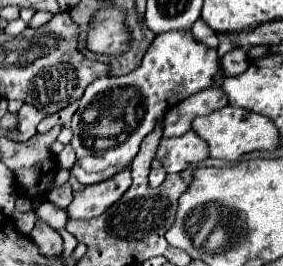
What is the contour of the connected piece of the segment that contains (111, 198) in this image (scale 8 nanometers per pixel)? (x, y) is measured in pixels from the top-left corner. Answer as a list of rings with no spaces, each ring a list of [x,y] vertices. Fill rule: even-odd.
[[[122,171],[114,179],[106,179],[106,183],[96,183],[94,187],[84,187],[74,193],[74,201],[68,205],[70,219],[92,219],[102,215],[108,207],[112,207],[130,187],[130,171]]]

